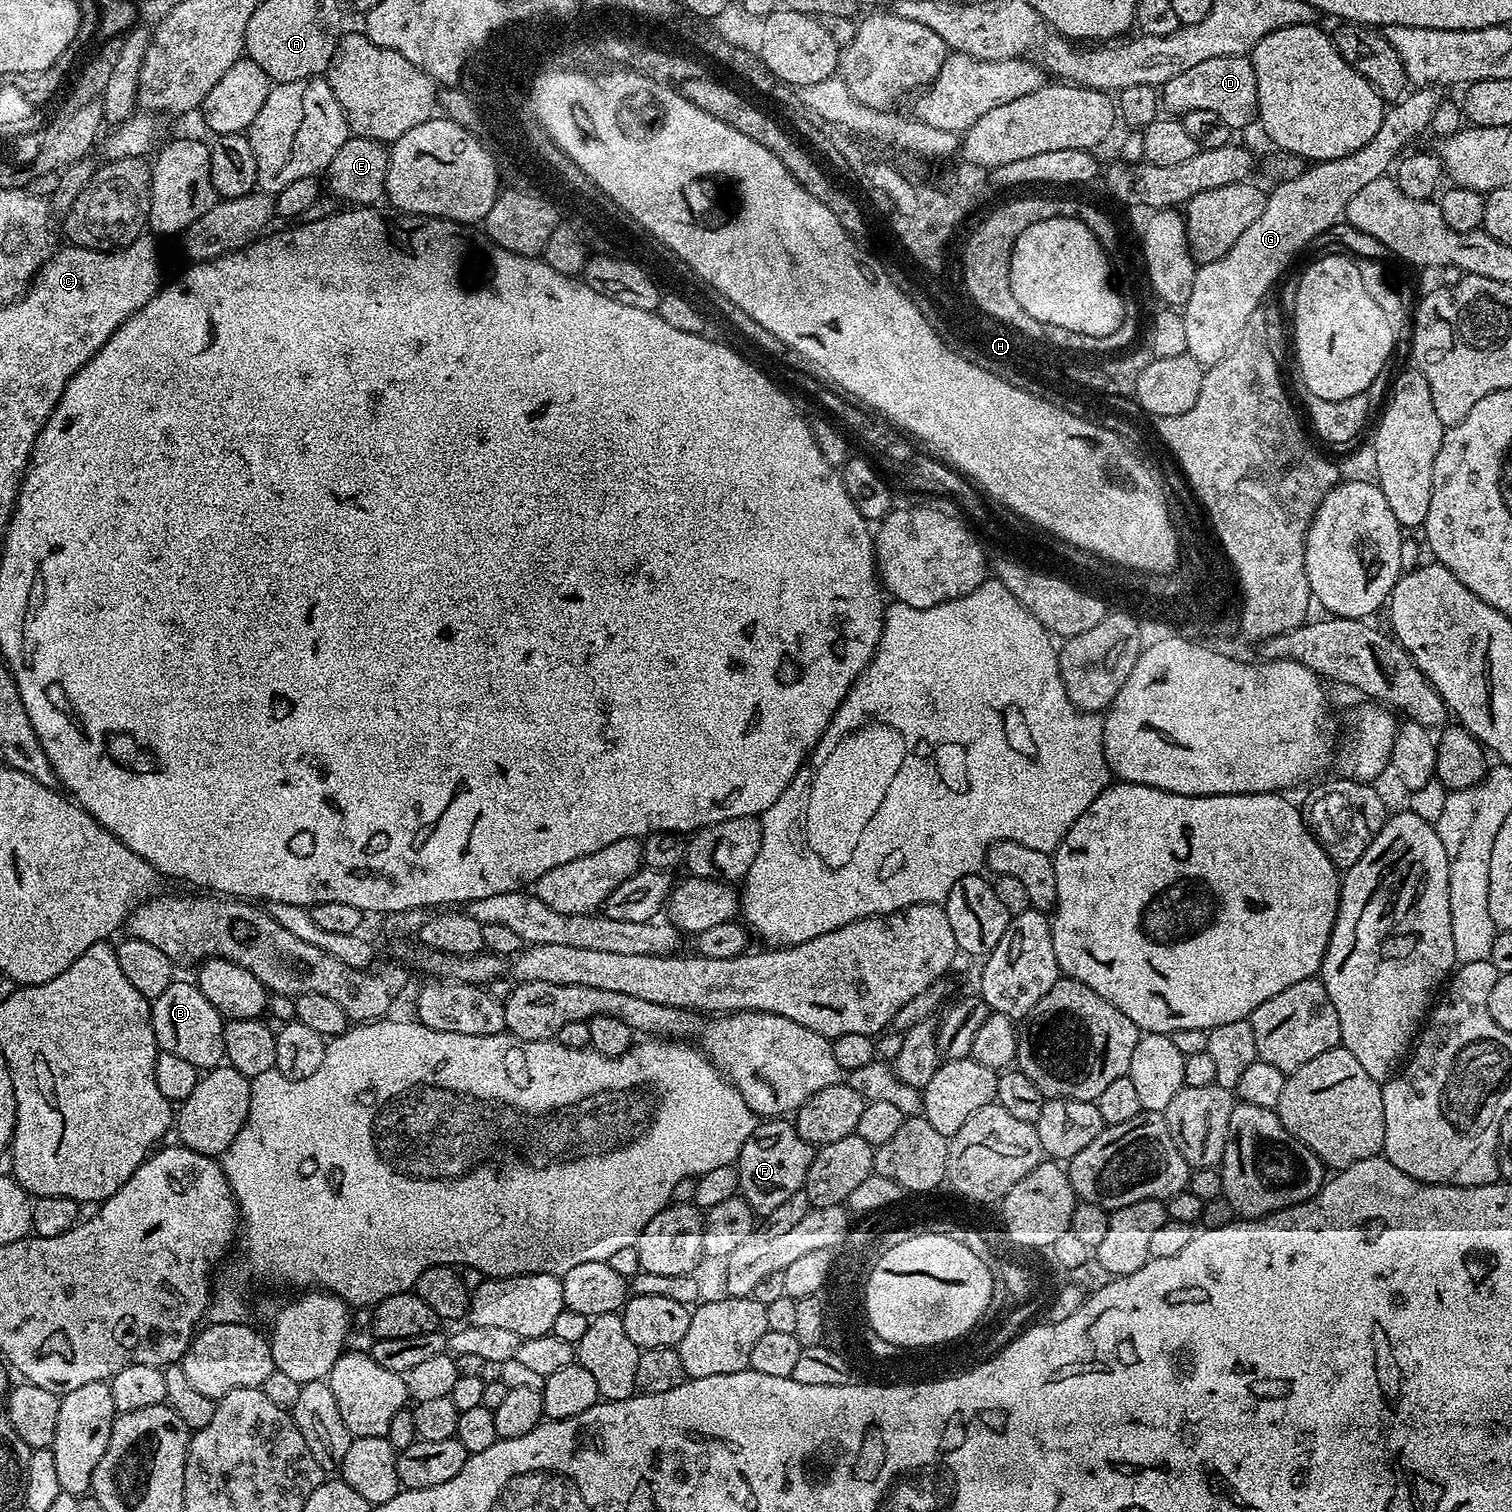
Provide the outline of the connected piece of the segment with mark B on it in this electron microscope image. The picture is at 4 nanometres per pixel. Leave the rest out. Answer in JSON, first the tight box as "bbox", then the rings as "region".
{"bbox":[151,979,226,1070],"region":[[[173,979],[172,984],[166,986],[166,990],[162,990],[162,994],[158,994],[156,1000],[151,1001],[152,1029],[156,1039],[156,1047],[159,1051],[175,1054],[177,1058],[190,1062],[190,1066],[194,1066],[198,1070],[215,1068],[224,1060],[224,1026],[226,1021],[218,1010],[214,1010],[214,1006],[210,1006],[210,1002],[206,1002],[206,994],[202,994],[200,987],[191,979],[188,980]]]}

